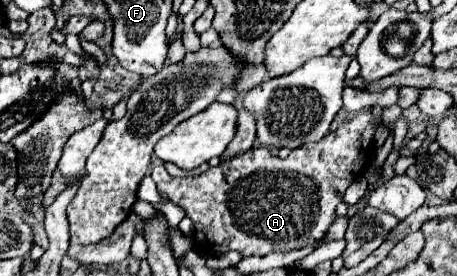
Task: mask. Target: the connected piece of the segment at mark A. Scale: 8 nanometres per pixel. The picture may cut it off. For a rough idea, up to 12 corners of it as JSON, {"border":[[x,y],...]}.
{"border":[[358,113],[286,159],[152,169],[204,253],[322,239],[374,157]]}

